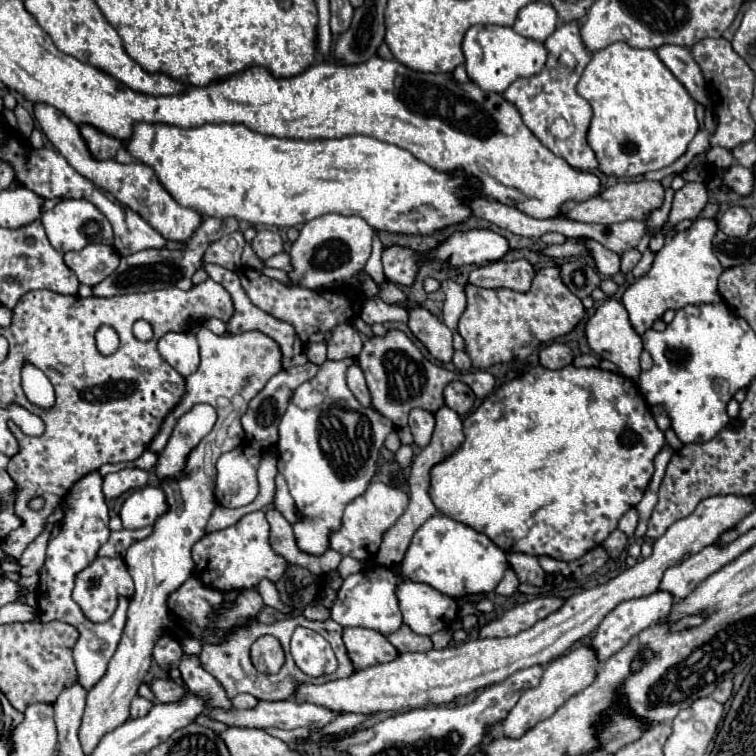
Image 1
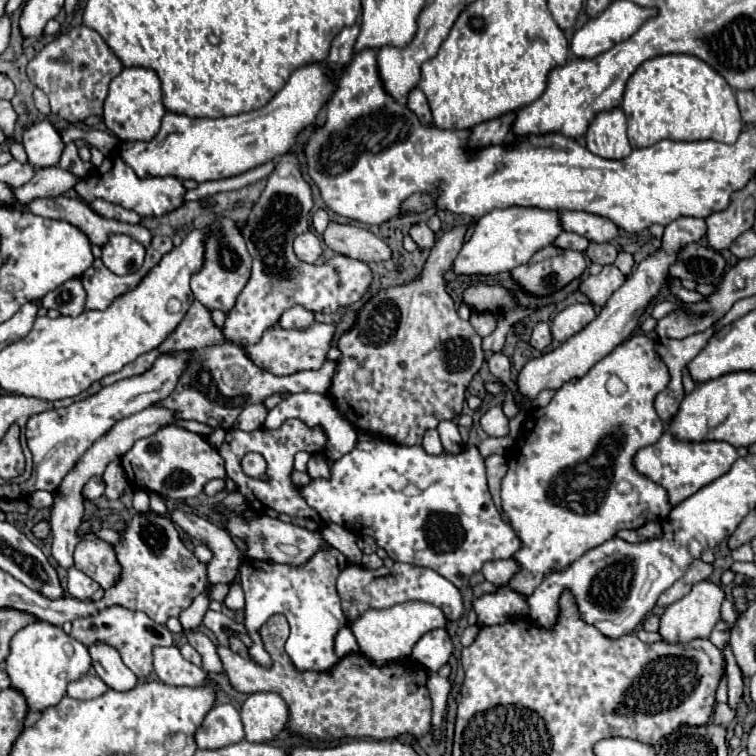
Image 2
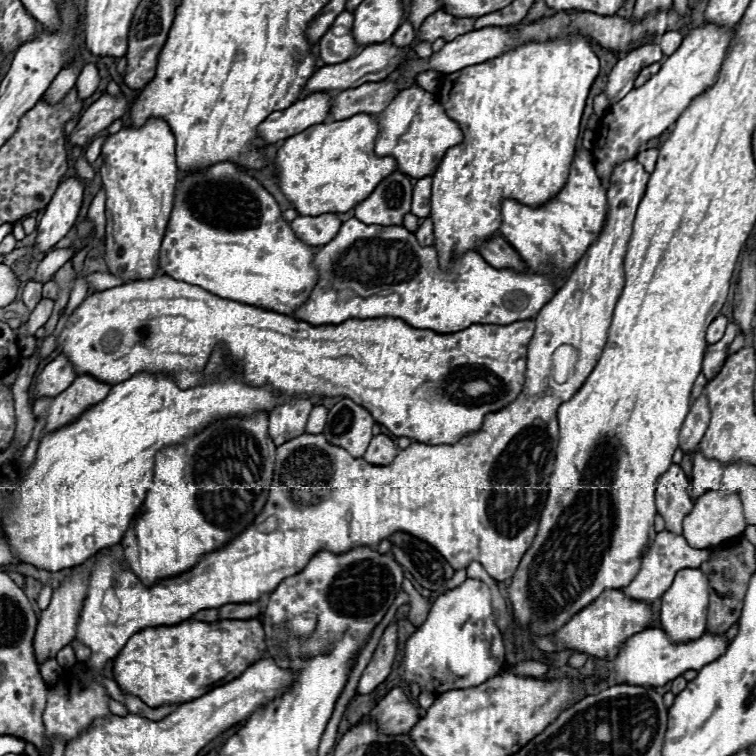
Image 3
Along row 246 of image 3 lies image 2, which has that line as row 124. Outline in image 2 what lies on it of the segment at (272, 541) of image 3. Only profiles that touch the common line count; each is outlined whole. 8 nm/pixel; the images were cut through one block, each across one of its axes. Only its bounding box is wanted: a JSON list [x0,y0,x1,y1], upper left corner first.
[584,108,632,160]

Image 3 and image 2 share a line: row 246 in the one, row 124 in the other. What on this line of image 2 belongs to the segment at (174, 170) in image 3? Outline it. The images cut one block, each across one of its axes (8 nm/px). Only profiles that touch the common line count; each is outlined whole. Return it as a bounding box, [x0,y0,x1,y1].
[104,66,166,142]

